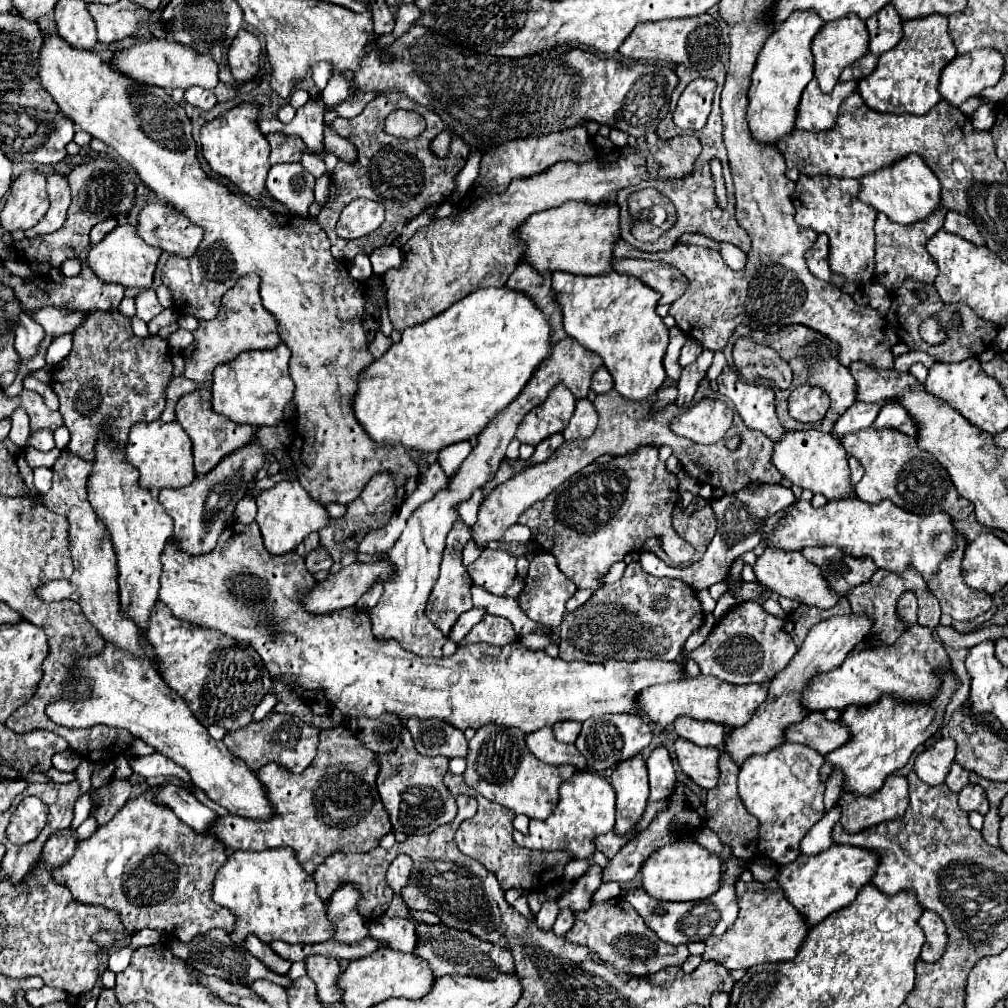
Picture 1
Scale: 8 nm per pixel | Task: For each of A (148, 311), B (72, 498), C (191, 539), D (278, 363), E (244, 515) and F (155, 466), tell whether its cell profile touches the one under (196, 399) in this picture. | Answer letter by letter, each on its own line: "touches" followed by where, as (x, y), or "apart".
A: apart
B: apart
C: touches (228, 454)
D: touches (226, 416)
E: apart
F: touches (191, 442)

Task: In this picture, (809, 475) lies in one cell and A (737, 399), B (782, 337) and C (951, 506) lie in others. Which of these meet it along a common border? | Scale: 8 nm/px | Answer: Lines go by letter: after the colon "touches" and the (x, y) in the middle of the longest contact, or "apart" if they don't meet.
A: touches (781, 436)
B: touches (820, 430)
C: touches (843, 447)

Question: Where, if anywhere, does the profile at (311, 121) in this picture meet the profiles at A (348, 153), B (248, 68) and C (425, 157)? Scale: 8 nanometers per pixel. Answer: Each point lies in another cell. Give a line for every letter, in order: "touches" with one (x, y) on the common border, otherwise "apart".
A: touches (323, 144)
B: apart
C: touches (334, 168)

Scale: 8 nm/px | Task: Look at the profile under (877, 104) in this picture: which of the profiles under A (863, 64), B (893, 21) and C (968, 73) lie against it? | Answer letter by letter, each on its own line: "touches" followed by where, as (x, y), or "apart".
A: touches (871, 71)
B: touches (897, 43)
C: touches (939, 77)

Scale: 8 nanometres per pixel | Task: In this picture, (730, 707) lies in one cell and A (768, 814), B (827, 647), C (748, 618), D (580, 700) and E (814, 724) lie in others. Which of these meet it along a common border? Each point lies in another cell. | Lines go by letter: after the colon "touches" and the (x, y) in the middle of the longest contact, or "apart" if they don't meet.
A: apart
B: touches (755, 709)
C: touches (730, 682)
D: touches (650, 686)
E: apart

